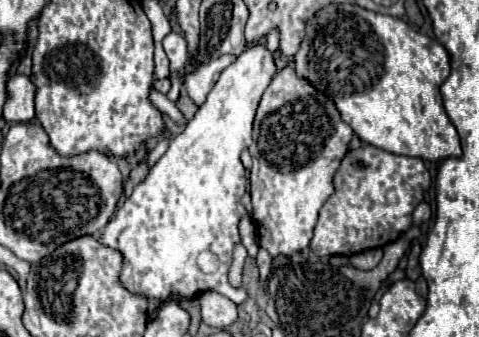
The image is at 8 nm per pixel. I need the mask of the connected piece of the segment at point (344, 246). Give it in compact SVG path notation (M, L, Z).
M375 146L349 150L333 176L335 192L319 210L311 250L321 256L353 256L395 242L411 226L411 214L431 186L421 158L397 156Z

